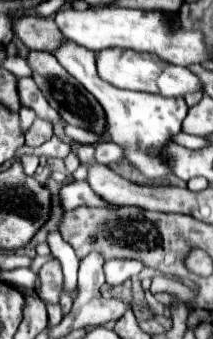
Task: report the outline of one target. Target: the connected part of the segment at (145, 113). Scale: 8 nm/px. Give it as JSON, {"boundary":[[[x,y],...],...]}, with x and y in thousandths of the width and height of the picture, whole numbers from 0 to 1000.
{"boundary":[[[347,124],[291,130],[291,142],[263,147],[254,165],[441,289],[460,289],[460,301],[498,324],[507,395],[545,425],[582,437],[592,472],[704,537],[789,525],[808,513],[808,490],[770,442],[789,437],[789,425],[808,425],[808,401],[854,389],[854,354],[883,330],[864,289],[761,289],[732,277],[610,271],[516,254],[507,242],[469,236],[451,212],[451,159]]]}

